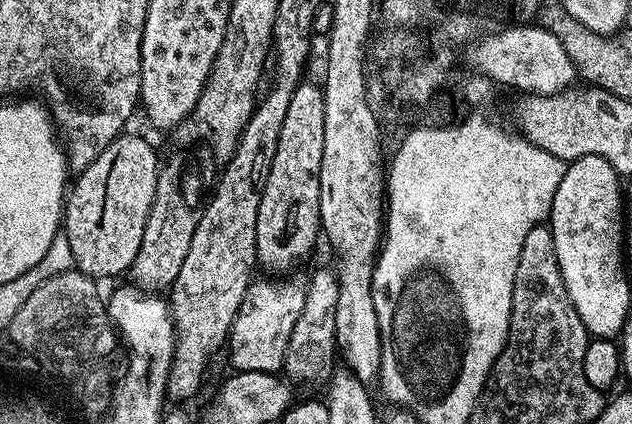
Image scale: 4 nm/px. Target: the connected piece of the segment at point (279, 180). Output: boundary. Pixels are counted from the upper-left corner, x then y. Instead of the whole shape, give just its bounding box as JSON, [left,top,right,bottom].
[256,79,325,265]

